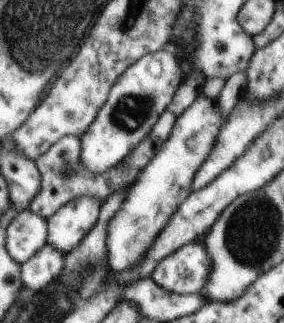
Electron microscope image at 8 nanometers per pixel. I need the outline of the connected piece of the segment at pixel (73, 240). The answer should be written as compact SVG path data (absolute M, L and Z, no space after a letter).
M84 196L62 206L47 219L47 243L64 256L72 252L94 228L100 216L100 205L100 200L94 196Z

